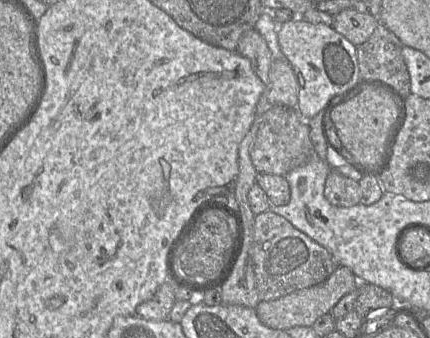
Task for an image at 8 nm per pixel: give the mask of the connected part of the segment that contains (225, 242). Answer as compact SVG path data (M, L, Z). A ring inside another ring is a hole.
M209 203L198 210L171 250L175 272L199 285L221 280L234 263L241 243L241 225L224 204Z

